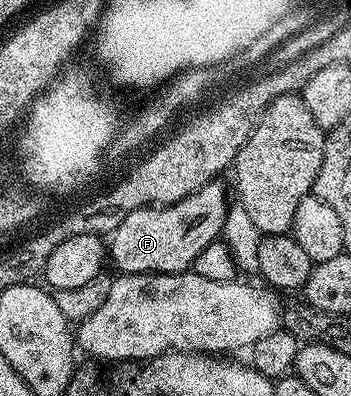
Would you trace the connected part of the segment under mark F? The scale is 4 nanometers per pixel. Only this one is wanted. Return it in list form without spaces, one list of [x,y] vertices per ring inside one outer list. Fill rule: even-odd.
[[[214,181],[174,203],[135,209],[123,217],[108,240],[108,258],[123,275],[188,271],[208,246],[222,238],[230,206],[224,185]]]

